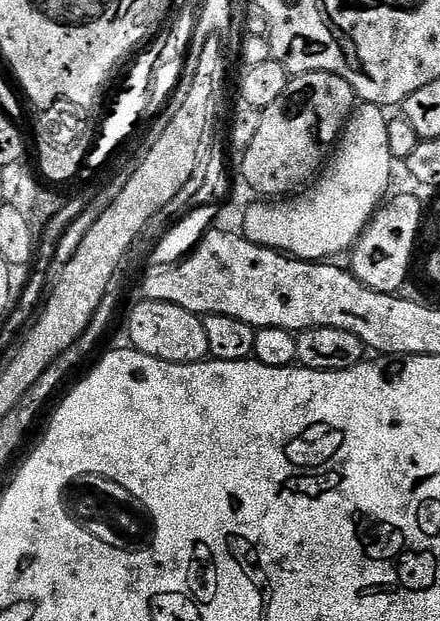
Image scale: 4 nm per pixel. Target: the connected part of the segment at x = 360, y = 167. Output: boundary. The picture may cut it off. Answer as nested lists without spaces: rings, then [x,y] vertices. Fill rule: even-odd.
[[[359,104],[350,114],[350,120],[342,128],[333,146],[332,156],[325,168],[321,170],[317,180],[305,191],[289,199],[282,199],[277,203],[262,203],[266,205],[252,207],[250,205],[244,215],[242,233],[252,243],[269,249],[277,249],[278,252],[297,257],[300,261],[326,261],[337,258],[334,257],[337,253],[344,252],[346,248],[347,252],[357,242],[367,225],[370,224],[371,217],[383,204],[387,196],[386,188],[390,185],[390,164],[392,164],[392,158],[388,147],[387,110],[381,105]]]

